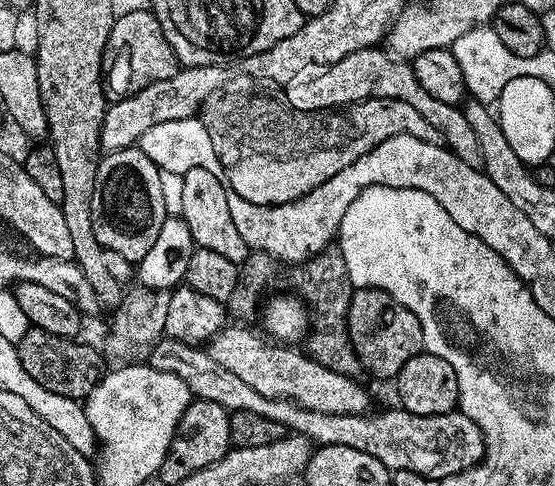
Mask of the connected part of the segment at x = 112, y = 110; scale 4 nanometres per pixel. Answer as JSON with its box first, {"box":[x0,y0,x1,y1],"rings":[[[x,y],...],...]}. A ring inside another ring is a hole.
{"box":[101,64,231,153],"rings":[[[222,64],[200,68],[183,66],[177,74],[173,74],[173,78],[153,82],[137,94],[116,99],[108,107],[105,122],[101,126],[102,151],[109,153],[136,147],[145,130],[153,130],[153,126],[161,126],[161,122],[192,119],[208,101],[218,97],[215,95],[230,82],[231,70]]]}

